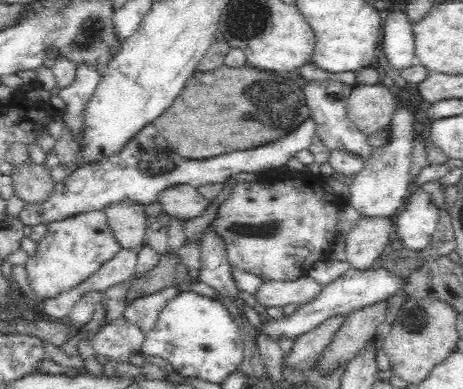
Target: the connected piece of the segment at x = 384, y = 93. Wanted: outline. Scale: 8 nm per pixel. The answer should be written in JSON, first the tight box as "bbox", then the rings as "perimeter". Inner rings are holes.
{"bbox":[346,80,395,135],"perimeter":[[[385,80],[374,85],[355,84],[346,101],[347,117],[365,135],[386,129],[393,109],[395,98]]]}

